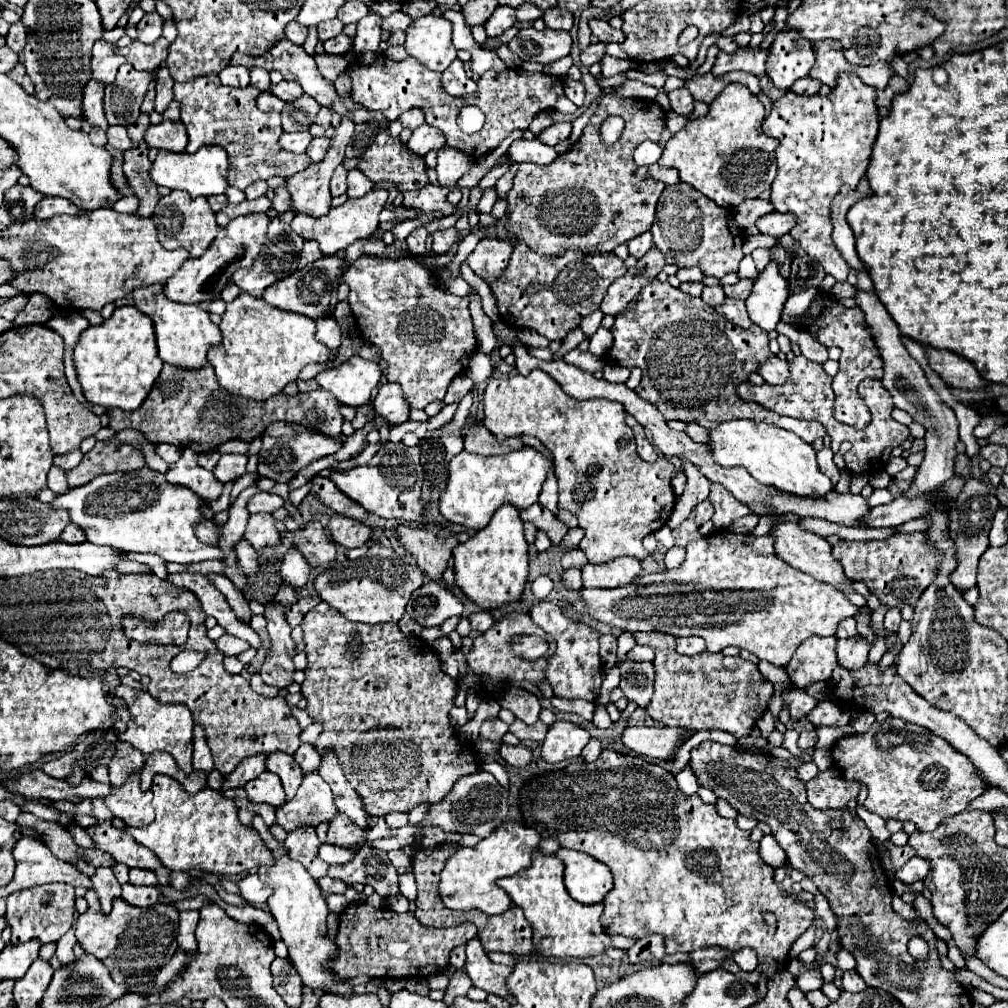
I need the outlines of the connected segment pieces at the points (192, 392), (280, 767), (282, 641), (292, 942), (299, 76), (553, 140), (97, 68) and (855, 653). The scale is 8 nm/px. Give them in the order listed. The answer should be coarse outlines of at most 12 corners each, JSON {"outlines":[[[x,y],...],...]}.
{"outlines":[[[165,363],[137,411],[109,409],[113,431],[151,443],[251,443],[275,421],[341,439],[325,389],[233,397],[213,365]],[[289,753],[267,755],[265,769],[281,777],[287,799],[303,779]],[[265,607],[269,649],[265,685],[293,683],[295,643],[285,607]],[[261,817],[253,829],[275,857],[259,879],[305,987],[351,997],[331,975],[339,947],[329,907],[307,869],[287,857]],[[279,39],[249,65],[277,69],[335,113],[355,105],[339,97],[303,47]],[[555,123],[539,135],[547,145],[571,137],[571,123]],[[97,41],[91,57],[91,79],[113,83],[125,57],[111,43]],[[839,639],[839,665],[853,671],[867,663],[869,641]]]}

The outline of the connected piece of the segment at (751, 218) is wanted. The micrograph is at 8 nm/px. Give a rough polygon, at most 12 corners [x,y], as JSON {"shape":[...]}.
{"shape":[[749,199],[733,209],[747,236],[760,232],[755,222],[773,211],[767,199]]}

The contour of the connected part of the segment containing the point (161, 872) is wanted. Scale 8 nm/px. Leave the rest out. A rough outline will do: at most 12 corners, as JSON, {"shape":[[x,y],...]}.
{"shape":[[102,798],[93,802],[95,825],[87,828],[101,851],[117,863],[149,869],[159,885],[171,871],[127,831],[111,825]]}

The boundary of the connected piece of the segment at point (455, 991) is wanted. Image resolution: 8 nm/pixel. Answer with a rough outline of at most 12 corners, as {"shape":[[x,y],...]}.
{"shape":[[463,969],[455,971],[447,987],[445,1003],[467,995],[471,979]]}

